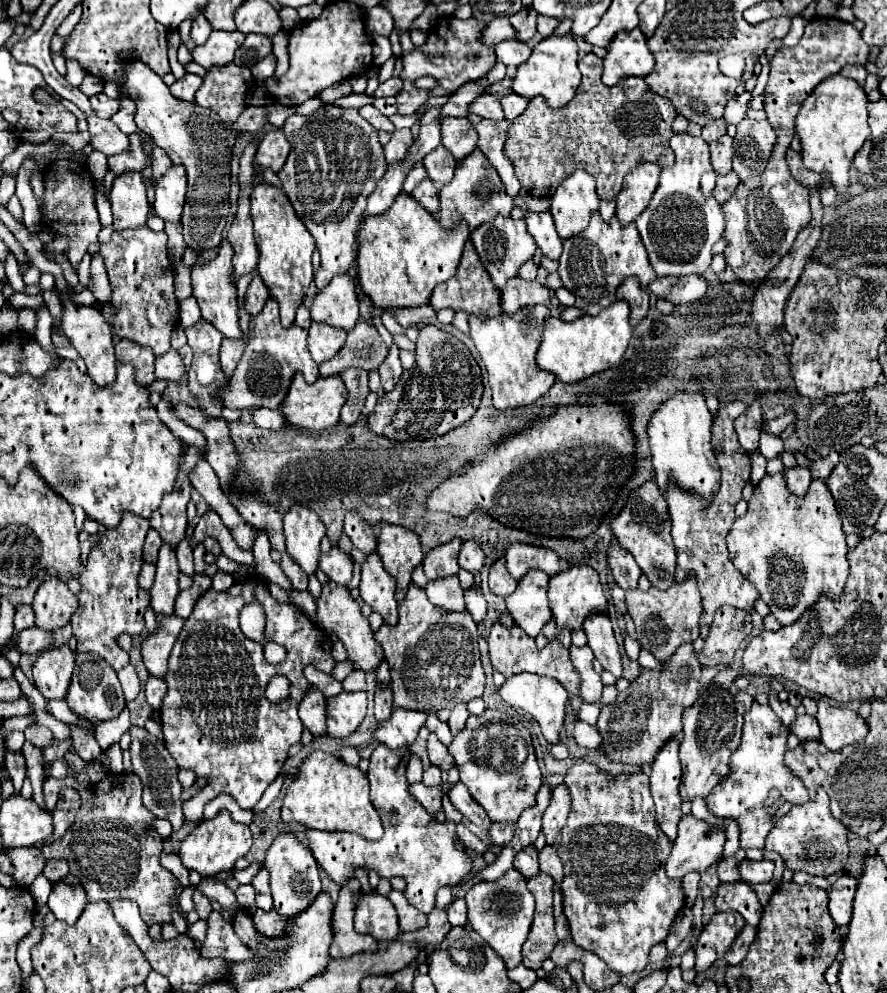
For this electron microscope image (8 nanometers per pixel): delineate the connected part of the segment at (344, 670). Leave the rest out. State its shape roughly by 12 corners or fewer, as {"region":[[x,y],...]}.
{"region":[[346,659],[336,664],[332,676],[342,682],[353,670]]}

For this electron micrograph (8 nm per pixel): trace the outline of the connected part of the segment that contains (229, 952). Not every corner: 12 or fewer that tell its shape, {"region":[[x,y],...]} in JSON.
{"region":[[218,911],[200,954],[228,965],[254,957]]}

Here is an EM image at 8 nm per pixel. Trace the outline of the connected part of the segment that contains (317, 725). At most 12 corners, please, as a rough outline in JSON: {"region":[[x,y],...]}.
{"region":[[312,689],[300,703],[300,721],[314,735],[326,735],[326,701]]}

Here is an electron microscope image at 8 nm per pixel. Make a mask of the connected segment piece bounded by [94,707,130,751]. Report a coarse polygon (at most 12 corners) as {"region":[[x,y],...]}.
{"region":[[125,707],[116,719],[96,724],[96,741],[106,751],[130,729]]}

